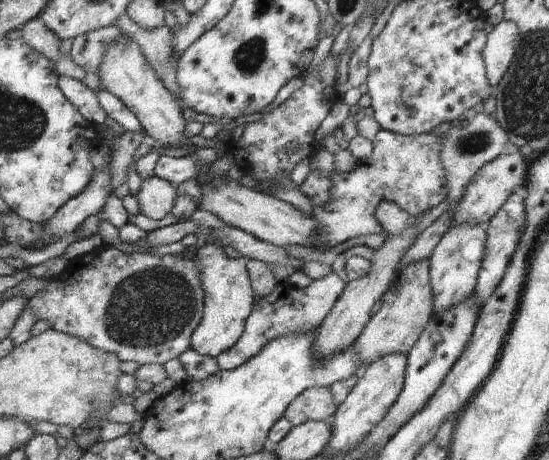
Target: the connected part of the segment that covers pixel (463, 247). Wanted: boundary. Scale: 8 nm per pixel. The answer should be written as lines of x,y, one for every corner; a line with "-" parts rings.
484,223
456,224
442,237
440,244
428,259
431,264
429,271
435,298
434,314
464,304
473,297
489,244
489,234
486,227
487,225

